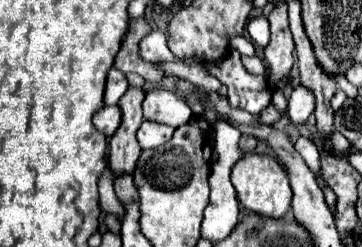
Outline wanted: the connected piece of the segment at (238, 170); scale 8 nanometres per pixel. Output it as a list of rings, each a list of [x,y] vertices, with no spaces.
[[[244,154],[232,166],[232,184],[238,192],[240,204],[250,212],[272,216],[272,218],[282,218],[290,210],[292,190],[288,184],[288,174],[274,158],[266,154]]]

